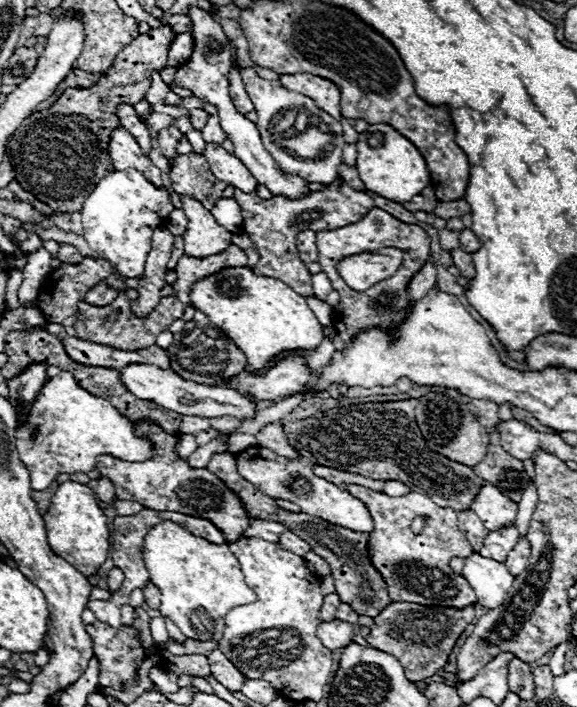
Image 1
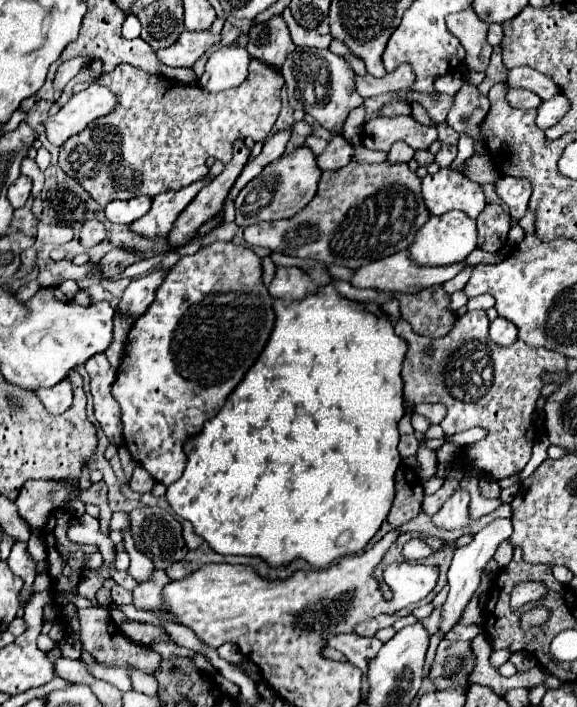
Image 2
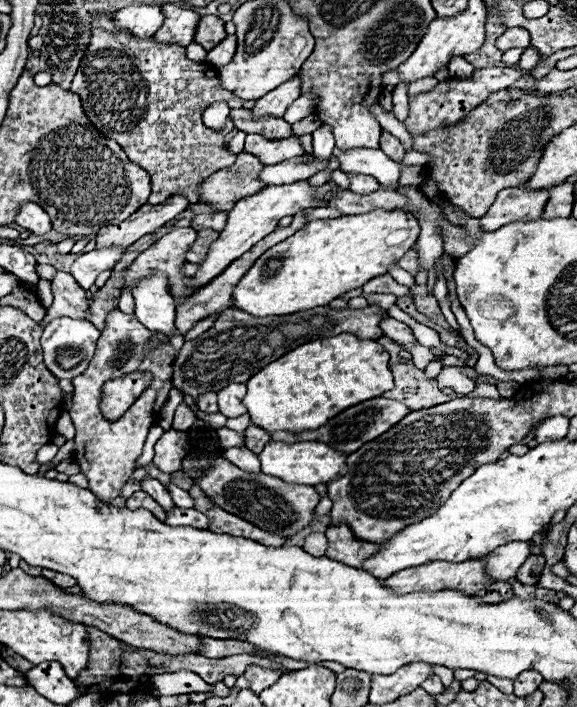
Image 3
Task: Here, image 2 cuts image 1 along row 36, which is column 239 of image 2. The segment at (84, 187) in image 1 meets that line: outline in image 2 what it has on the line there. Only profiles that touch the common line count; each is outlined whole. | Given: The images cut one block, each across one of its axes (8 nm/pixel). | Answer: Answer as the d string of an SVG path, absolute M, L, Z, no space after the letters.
M238 138L234 142L232 160L224 166L224 172L220 176L216 176L210 184L206 184L196 194L196 198L184 208L184 214L180 214L180 218L176 220L176 226L172 228L172 234L168 236L168 244L172 248L178 244L186 244L202 222L210 220L212 216L216 216L222 210L224 198L228 196L234 180L240 176L248 158L250 158L250 150L246 148L244 140Z

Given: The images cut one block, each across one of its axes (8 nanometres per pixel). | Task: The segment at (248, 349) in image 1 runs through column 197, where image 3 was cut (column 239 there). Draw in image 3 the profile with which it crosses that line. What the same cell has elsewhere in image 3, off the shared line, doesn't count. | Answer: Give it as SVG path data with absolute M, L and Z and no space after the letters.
M372 210L358 216L340 216L308 222L290 238L278 242L270 250L266 250L254 266L244 274L240 284L234 290L234 308L240 308L252 316L280 316L284 312L300 312L300 308L316 308L326 306L340 294L364 286L368 280L382 276L390 266L398 264L398 260L412 248L418 240L420 226L418 220L404 210Z

